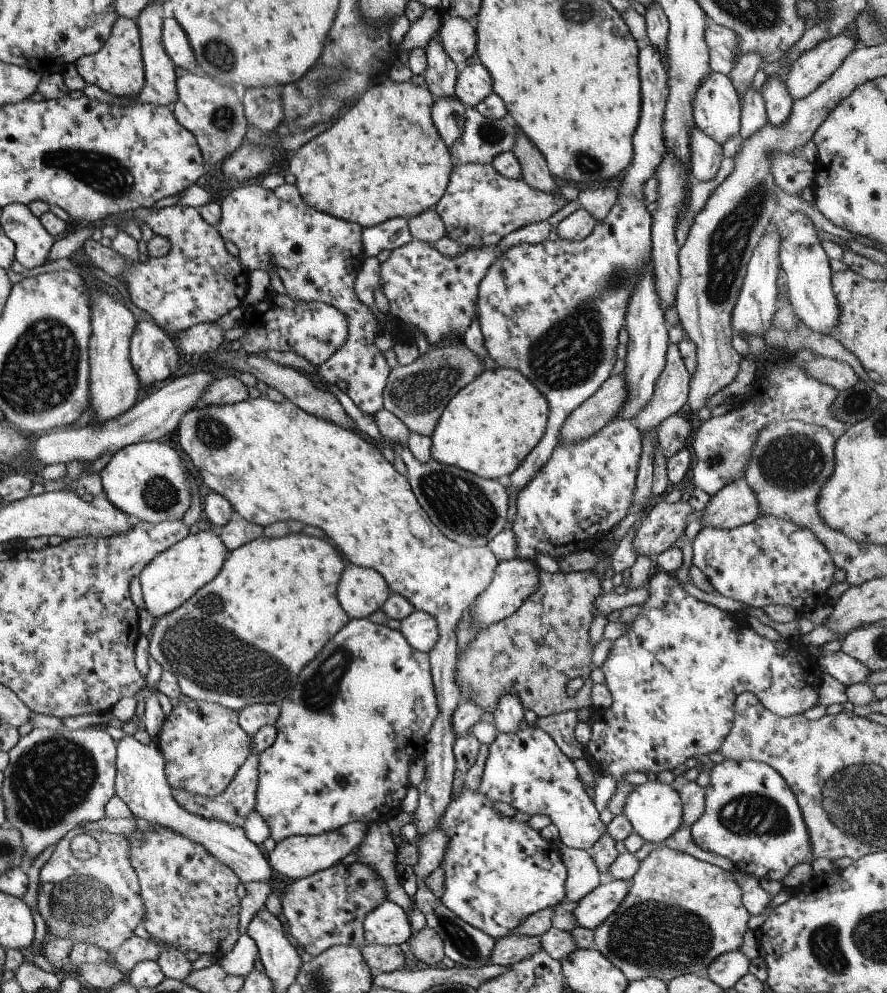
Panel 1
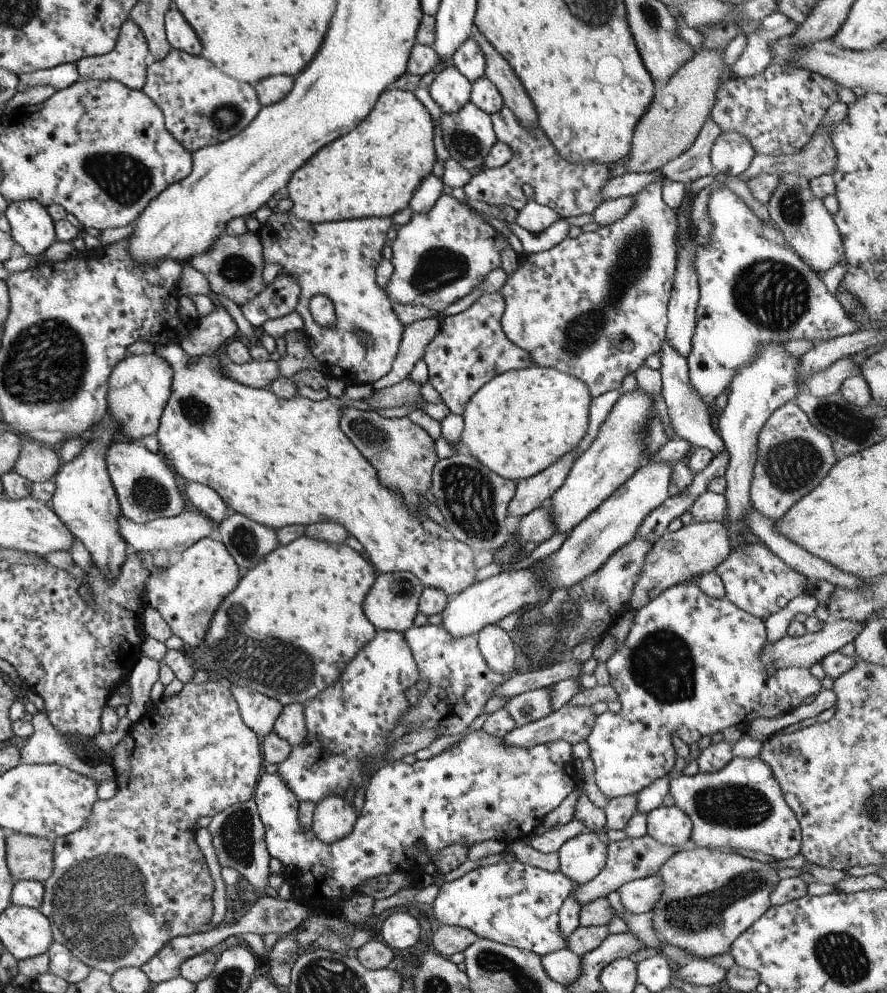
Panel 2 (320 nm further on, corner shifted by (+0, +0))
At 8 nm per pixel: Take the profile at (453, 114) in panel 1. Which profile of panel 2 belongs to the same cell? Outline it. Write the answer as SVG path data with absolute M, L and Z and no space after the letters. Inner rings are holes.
M445 65L440 72L435 73L435 77L428 85L428 93L433 102L439 106L441 112L447 114L457 112L468 101L470 90L471 83L453 65Z

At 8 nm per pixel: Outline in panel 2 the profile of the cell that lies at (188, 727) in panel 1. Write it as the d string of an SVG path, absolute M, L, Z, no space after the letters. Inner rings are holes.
M211 678L207 682L195 684L189 681L184 683L182 689L176 694L168 697L162 697L158 702L153 703L150 710L145 711L141 718L133 720L130 729L123 738L116 742L106 755L102 756L102 750L96 745L97 737L88 737L84 742L77 733L61 734L62 739L66 742L68 749L78 756L84 763L89 764L90 759L110 759L109 765L113 768L115 778L119 782L116 794L106 800L97 800L93 803L92 812L88 821L75 832L64 837L57 837L52 842L52 873L49 878L42 881L44 893L39 912L45 915L49 921L52 932L52 940L62 944L71 952L75 958L78 958L83 964L90 969L95 969L111 976L116 970L123 967L140 968L152 956L157 954L158 950L163 948L172 938L180 936L189 936L192 934L205 933L211 928L212 906L211 894L213 894L213 880L209 875L205 859L195 842L195 824L201 816L215 816L224 808L233 803L242 803L249 800L254 795L254 788L258 777L262 773L263 762L260 749L260 741L256 734L249 730L248 726L241 720L238 706L233 700L231 691L226 685L225 680L219 681ZM165 925L169 925L169 930L165 930Z

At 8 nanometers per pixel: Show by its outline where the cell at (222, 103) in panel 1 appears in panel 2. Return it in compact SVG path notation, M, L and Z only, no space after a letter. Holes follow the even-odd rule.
M171 48L161 60L148 60L146 81L141 90L163 113L169 134L190 154L201 147L229 140L241 132L261 108L249 84L223 74L206 58Z

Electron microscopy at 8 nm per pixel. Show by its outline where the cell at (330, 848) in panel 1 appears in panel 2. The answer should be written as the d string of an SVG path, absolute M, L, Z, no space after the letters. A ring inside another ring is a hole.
M325 795L314 806L310 829L321 842L331 844L349 834L357 817L341 795Z

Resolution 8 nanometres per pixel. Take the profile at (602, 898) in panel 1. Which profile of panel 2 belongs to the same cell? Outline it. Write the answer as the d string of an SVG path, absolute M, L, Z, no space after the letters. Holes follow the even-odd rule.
M655 874L632 880L621 885L616 891L627 913L650 912L663 892L663 879Z

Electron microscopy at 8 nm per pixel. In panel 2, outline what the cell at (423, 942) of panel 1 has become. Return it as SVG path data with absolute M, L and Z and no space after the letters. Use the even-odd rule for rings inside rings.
M440 924L432 934L431 945L435 952L447 958L455 952L463 952L477 938L468 928Z

